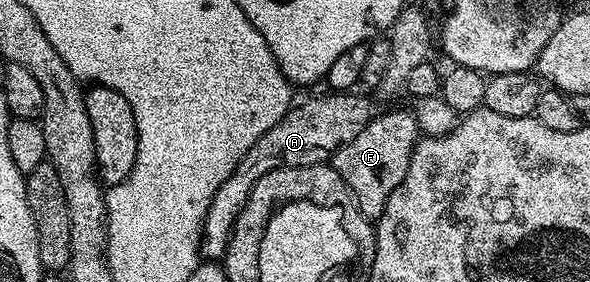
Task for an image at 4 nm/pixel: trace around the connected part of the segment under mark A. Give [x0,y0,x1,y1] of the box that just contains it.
[200,91,375,262]

